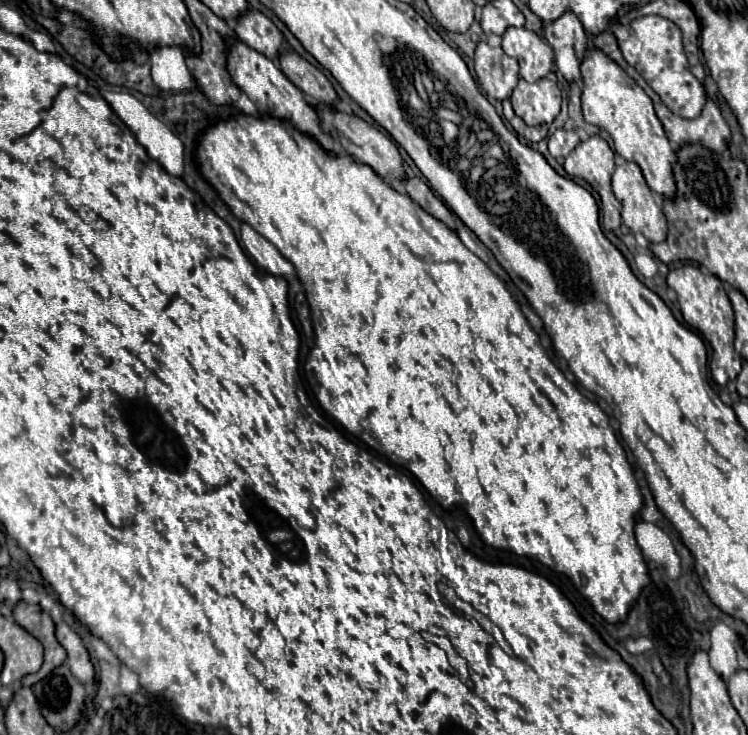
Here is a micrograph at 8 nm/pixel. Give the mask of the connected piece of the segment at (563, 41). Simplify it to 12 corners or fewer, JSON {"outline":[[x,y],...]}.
{"outline":[[572,11],[542,25],[556,69],[574,81],[588,37]]}

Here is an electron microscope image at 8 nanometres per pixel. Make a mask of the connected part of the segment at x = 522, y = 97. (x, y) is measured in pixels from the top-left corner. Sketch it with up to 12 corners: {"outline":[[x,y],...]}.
{"outline":[[520,79],[514,113],[526,125],[550,125],[560,113],[558,85]]}

